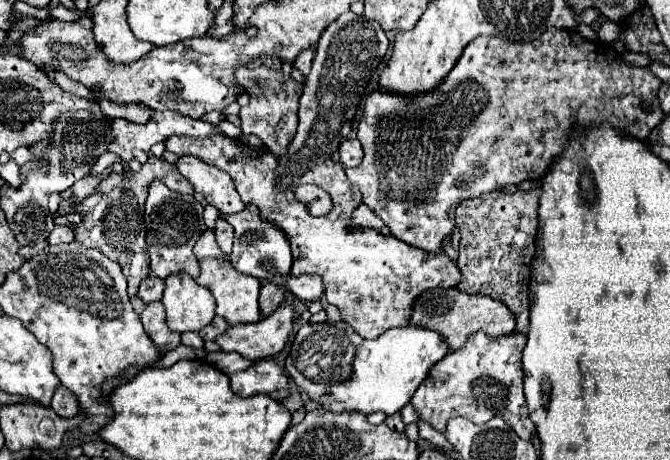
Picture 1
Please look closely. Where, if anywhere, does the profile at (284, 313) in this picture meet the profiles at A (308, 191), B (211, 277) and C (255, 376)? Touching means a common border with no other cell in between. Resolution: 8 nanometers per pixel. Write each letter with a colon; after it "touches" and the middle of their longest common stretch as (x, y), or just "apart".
A: apart
B: touches (246, 322)
C: touches (264, 358)

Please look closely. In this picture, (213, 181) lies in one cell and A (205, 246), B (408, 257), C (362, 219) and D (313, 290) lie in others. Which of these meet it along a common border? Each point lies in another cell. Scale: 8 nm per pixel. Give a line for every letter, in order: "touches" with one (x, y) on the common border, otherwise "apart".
A: apart
B: touches (220, 169)
C: apart
D: apart

